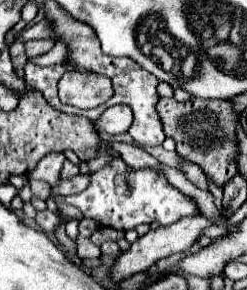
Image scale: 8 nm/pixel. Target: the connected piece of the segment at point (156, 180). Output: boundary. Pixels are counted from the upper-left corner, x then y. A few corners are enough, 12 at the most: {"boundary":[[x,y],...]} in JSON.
{"boundary":[[123,161],[55,197],[101,227],[171,225],[199,209],[159,171]]}

